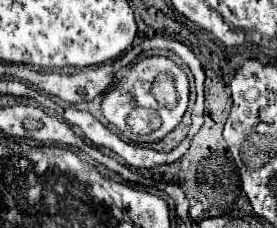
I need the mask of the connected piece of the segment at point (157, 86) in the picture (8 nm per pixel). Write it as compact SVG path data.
M147 56L133 64L105 94L103 116L135 144L151 144L167 136L183 118L189 100L187 74L165 56Z

